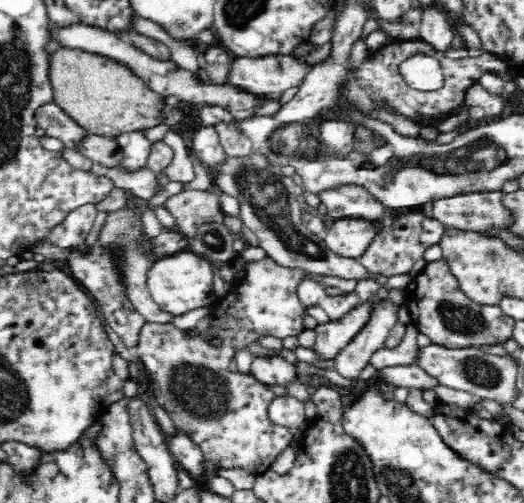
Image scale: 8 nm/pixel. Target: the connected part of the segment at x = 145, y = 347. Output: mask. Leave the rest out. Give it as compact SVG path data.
M264 257L262 260L245 263L244 272L245 274L242 280L239 280L227 295L222 296L222 298L217 301L216 308L212 309L209 315L206 315L199 320L199 323L195 328L190 329L192 334L188 334L187 331L178 329L178 327L175 327L172 323L160 324L156 322L146 322L140 331L139 341L134 353L142 362L141 367L145 368L145 371L150 373L150 379L154 381L156 399L158 399L160 407L168 412L168 415L171 416L172 422L177 425L178 429L181 428L182 433L186 433L186 435L188 435L188 437L190 437L190 439L198 445L198 447L202 450L204 460L222 468L242 468L246 470L246 472L249 472L257 477L270 469L274 458L278 457L278 454L281 454L289 445L294 443L293 435L289 432L289 428L286 428L285 426L278 426L268 419L268 404L270 404L270 402L275 398L275 393L270 386L258 383L258 380L255 380L250 372L230 372L230 370L228 370L230 361L235 358L236 352L244 349L247 345L250 345L259 337L270 335L275 336L276 338L284 339L288 336L298 336L298 334L300 334L300 332L302 332L305 328L302 320L304 320L304 314L306 313L306 307L300 303L298 295L296 295L296 292L298 292L298 285L305 278L309 278L310 275L312 275L312 280L316 277L316 282L318 282L318 284L324 285L325 282L323 275L314 275L302 268L283 267L270 257Z

